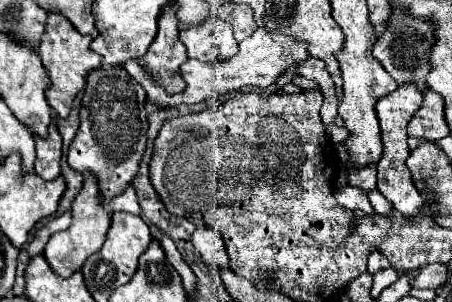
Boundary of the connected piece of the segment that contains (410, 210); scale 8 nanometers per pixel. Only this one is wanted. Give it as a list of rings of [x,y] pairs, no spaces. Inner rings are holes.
[[[405,84],[405,86],[399,86],[391,96],[385,96],[385,100],[379,100],[377,106],[375,106],[377,118],[379,118],[379,126],[381,126],[381,134],[383,134],[383,154],[381,154],[381,160],[377,162],[377,190],[405,218],[417,216],[421,212],[423,204],[425,204],[423,196],[413,186],[409,168],[405,166],[405,160],[409,156],[407,126],[409,126],[409,120],[411,120],[413,112],[421,106],[421,102],[423,102],[423,94],[417,90],[417,86],[415,84]]]

